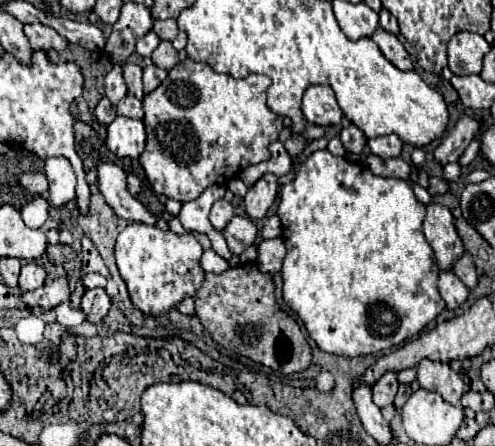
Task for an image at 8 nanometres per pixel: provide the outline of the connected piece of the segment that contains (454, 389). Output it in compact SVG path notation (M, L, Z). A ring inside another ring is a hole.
M421 360L417 366L417 382L423 390L437 392L441 398L449 404L459 404L459 398L467 392L465 382L449 368L445 362L433 362L433 360Z

